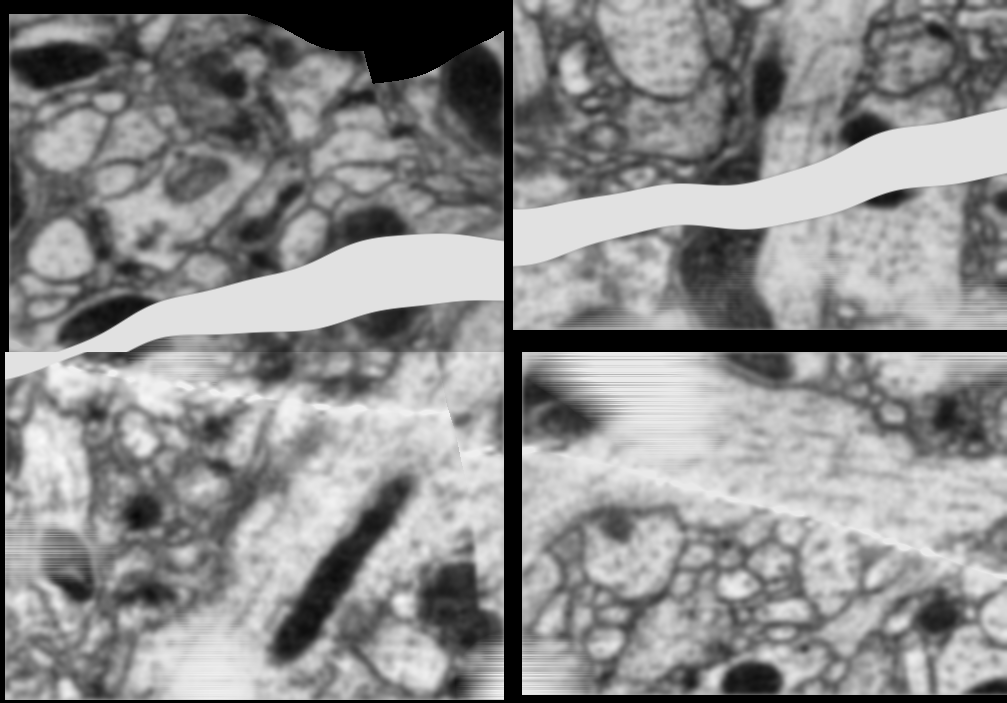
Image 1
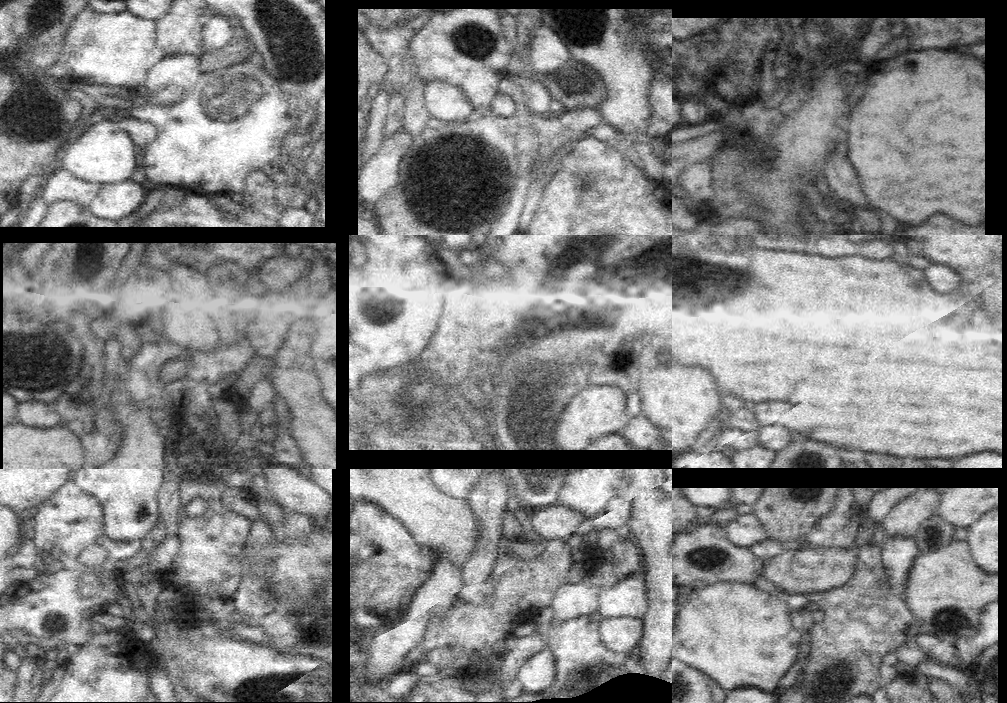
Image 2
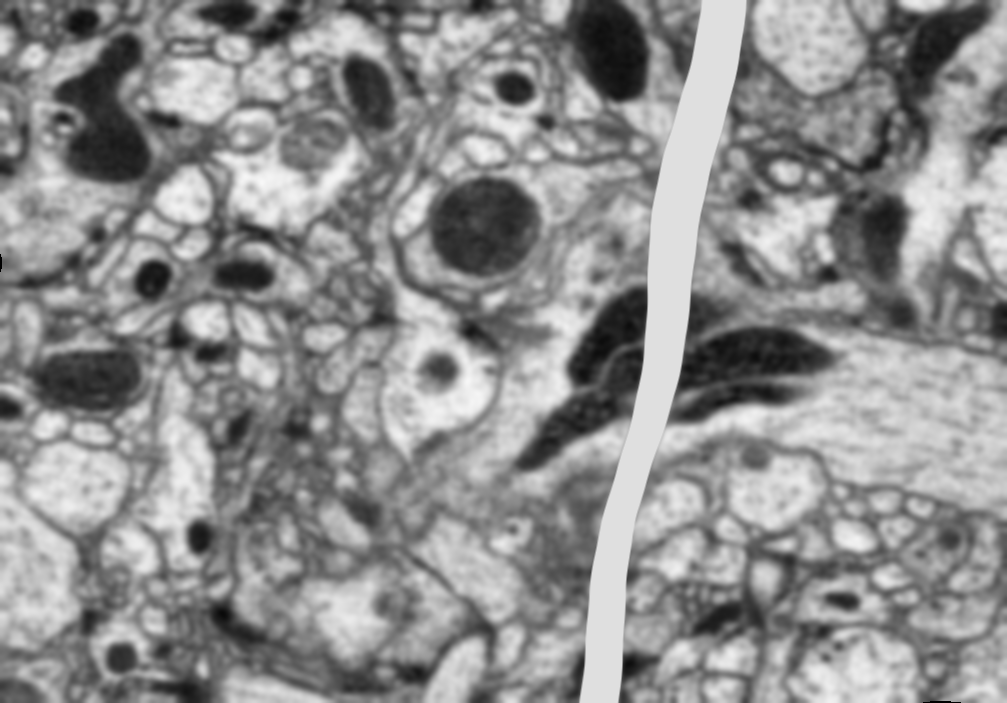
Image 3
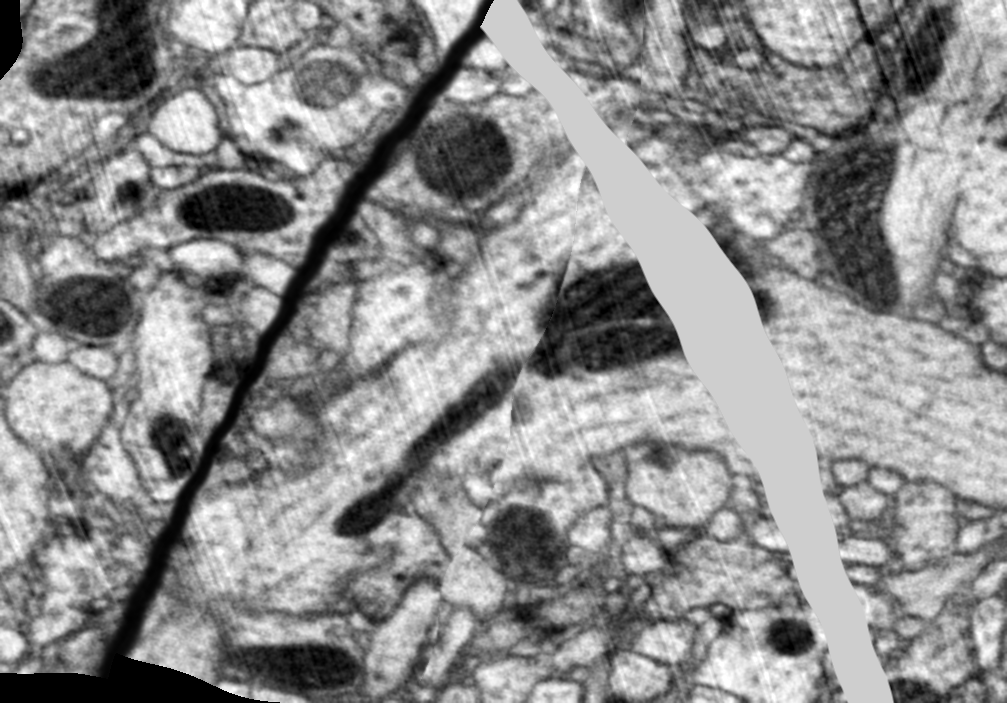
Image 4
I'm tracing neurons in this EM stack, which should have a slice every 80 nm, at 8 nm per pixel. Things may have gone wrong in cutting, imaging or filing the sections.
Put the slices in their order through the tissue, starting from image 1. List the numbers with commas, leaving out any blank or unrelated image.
1, 4, 3, 2

